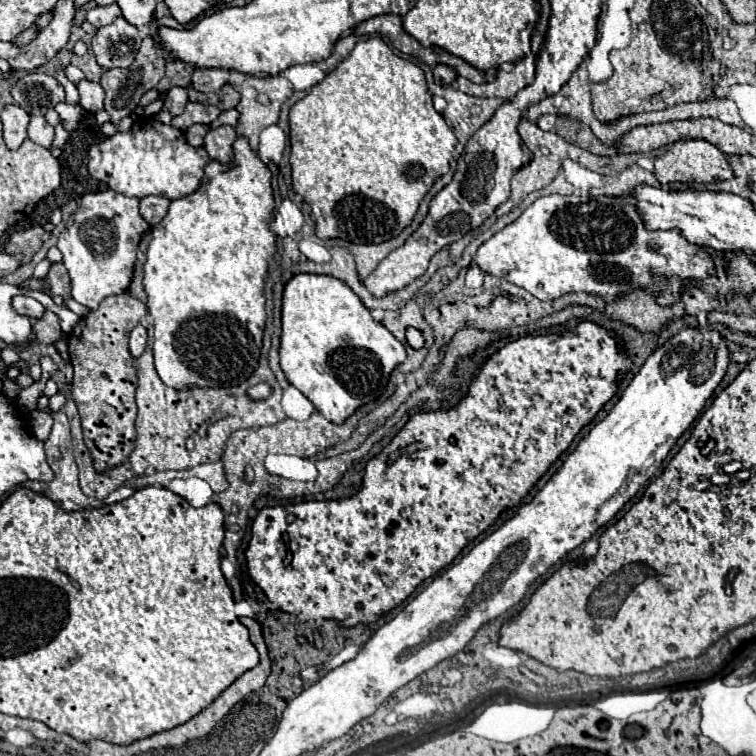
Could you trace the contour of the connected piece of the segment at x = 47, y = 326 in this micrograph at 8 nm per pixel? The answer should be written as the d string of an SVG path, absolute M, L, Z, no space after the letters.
M44 314L40 322L34 322L34 334L36 334L36 340L42 344L50 344L66 336L66 332L62 332L58 324L56 314Z

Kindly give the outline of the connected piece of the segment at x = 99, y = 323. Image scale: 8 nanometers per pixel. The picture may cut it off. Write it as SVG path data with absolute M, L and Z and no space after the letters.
M118 294L102 300L102 304L80 318L68 334L68 354L74 366L72 398L82 420L84 444L88 446L96 472L108 472L124 464L136 444L136 368L128 352L128 336L146 314L146 304L130 294Z

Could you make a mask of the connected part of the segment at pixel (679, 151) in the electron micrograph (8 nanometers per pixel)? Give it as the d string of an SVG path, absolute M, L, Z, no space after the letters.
M680 140L670 146L668 152L664 152L660 158L654 160L654 174L660 184L670 184L670 182L682 182L682 184L710 184L718 180L730 180L734 178L734 172L730 164L726 162L726 156L710 142L706 140Z

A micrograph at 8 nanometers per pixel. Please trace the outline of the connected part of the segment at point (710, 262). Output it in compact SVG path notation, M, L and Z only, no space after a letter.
M550 194L538 198L528 206L518 220L508 224L504 230L494 234L484 242L476 256L474 264L492 276L500 276L524 290L528 290L538 300L554 300L570 292L586 292L602 298L606 304L612 304L616 298L624 296L630 290L646 290L656 298L656 304L662 308L672 308L680 300L680 292L690 290L694 284L700 284L708 276L724 276L724 262L718 260L706 248L690 244L682 234L674 230L648 230L634 208L634 198L610 198L610 196L562 196Z

